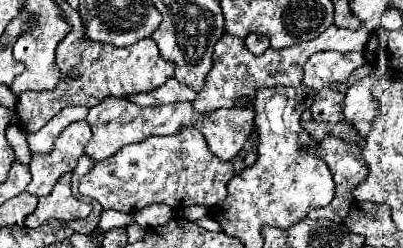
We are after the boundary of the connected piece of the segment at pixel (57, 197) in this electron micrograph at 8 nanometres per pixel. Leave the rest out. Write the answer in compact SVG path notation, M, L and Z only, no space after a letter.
M63 174L51 194L39 198L39 206L25 218L27 228L37 228L49 218L57 220L77 220L91 212L91 204L77 200L71 194L71 174Z

